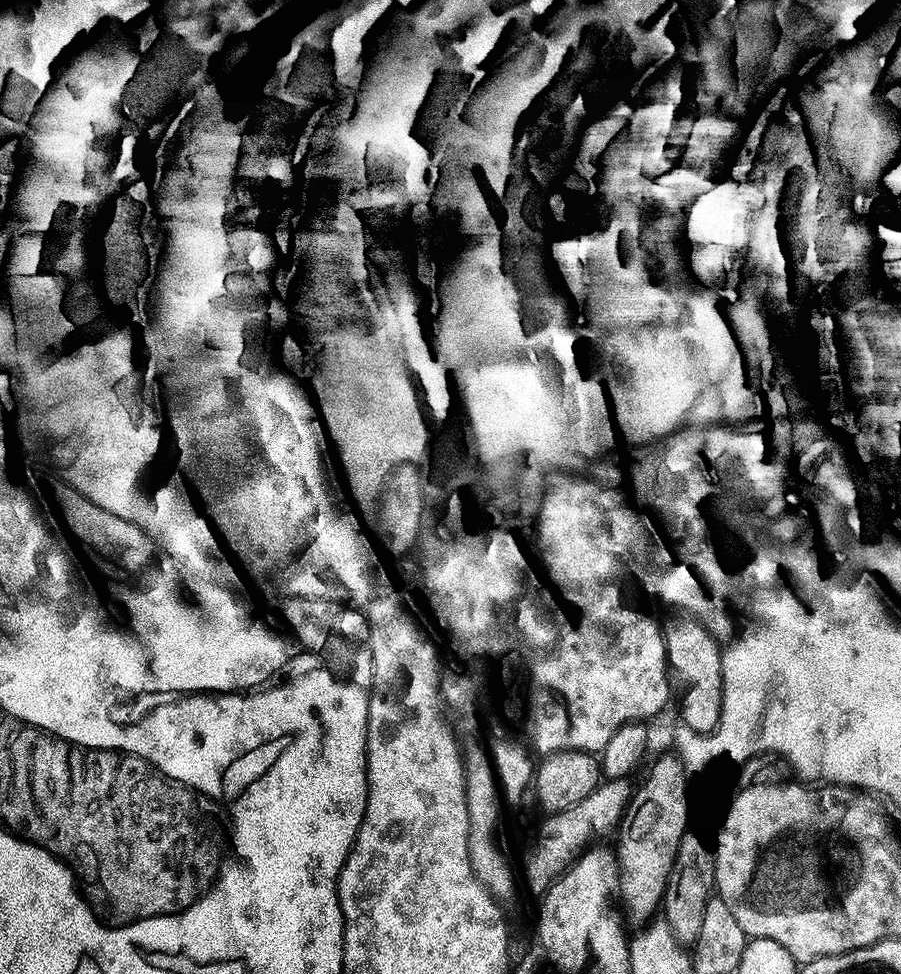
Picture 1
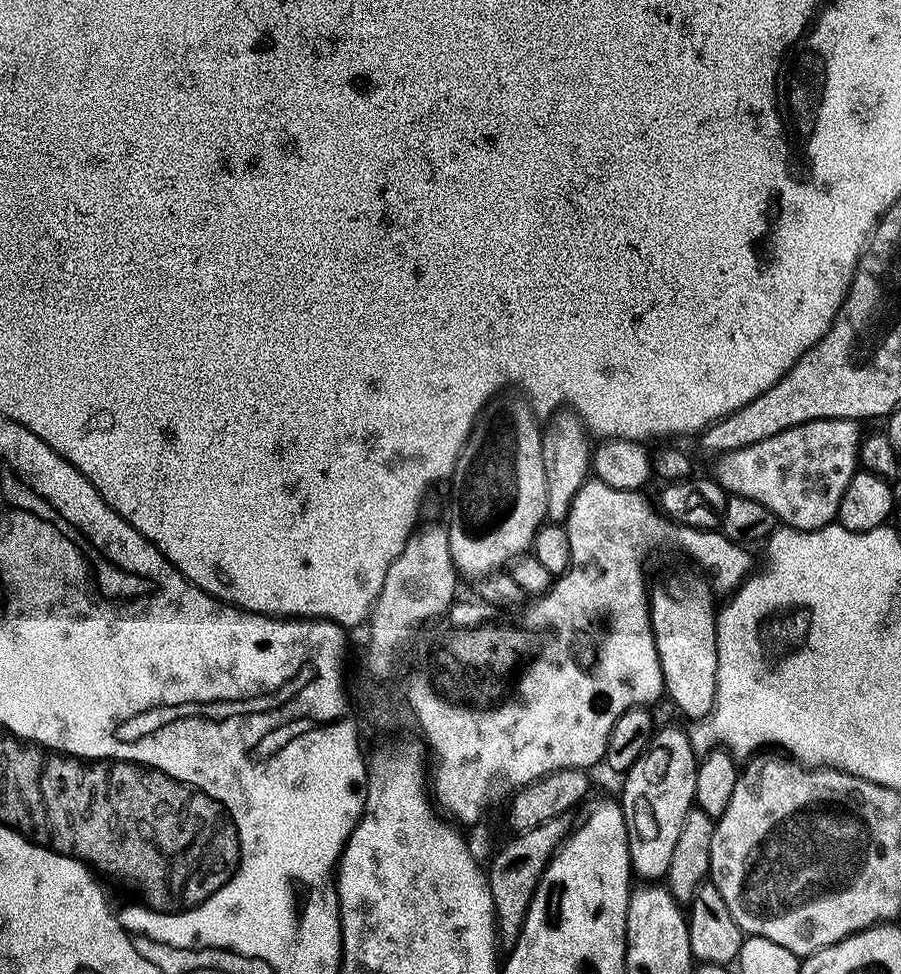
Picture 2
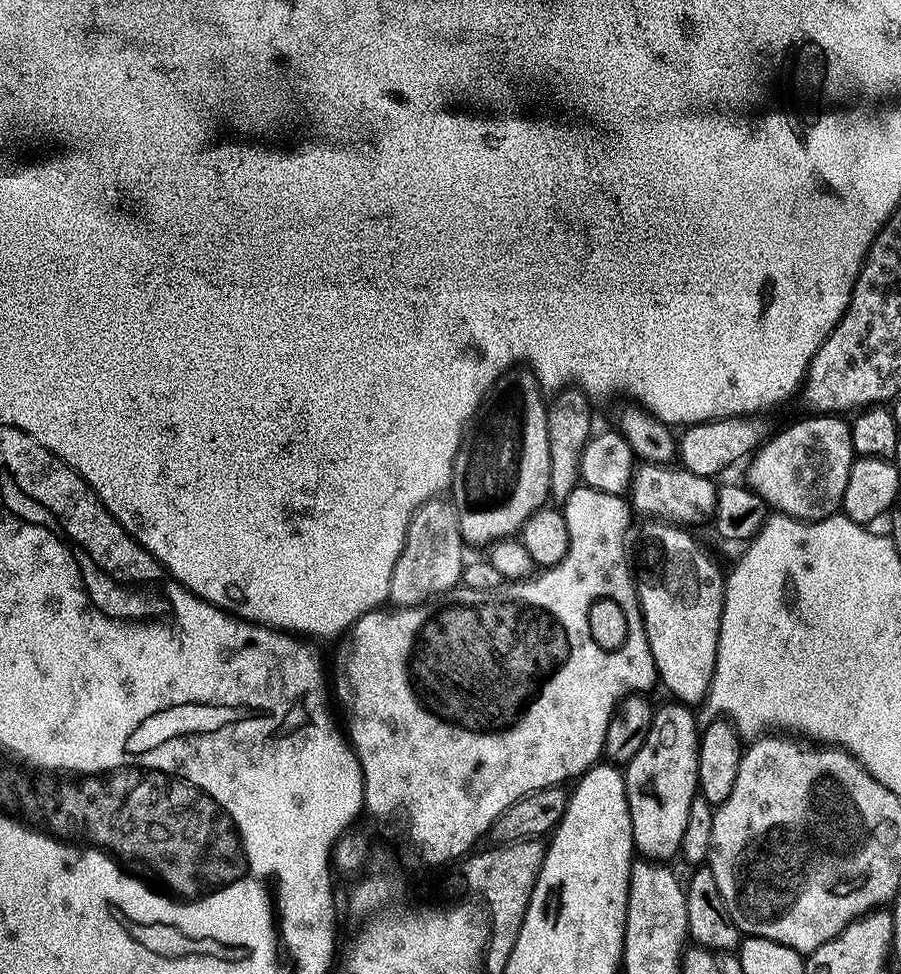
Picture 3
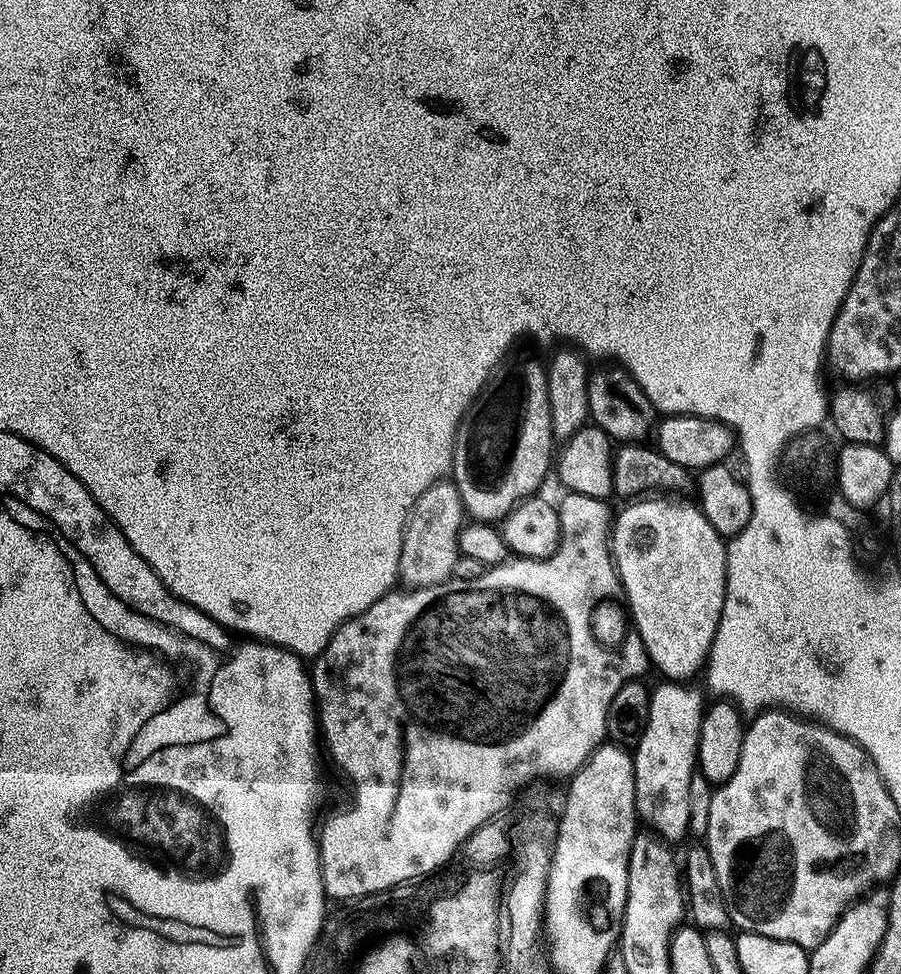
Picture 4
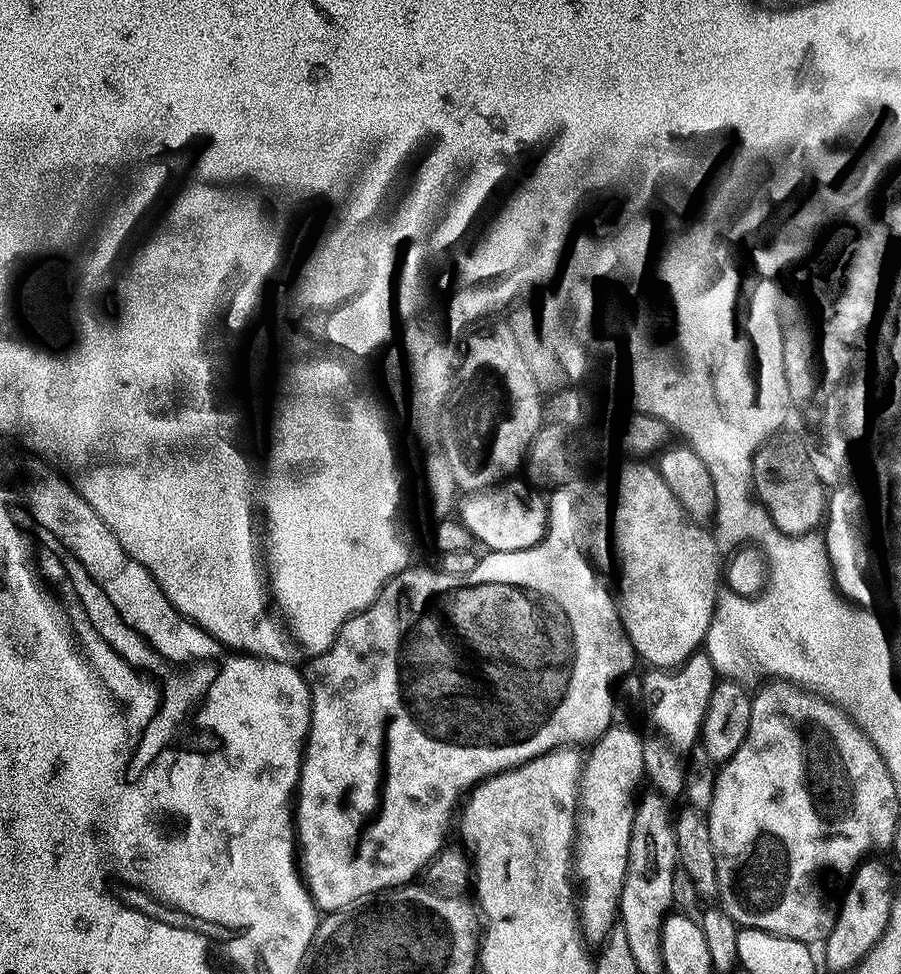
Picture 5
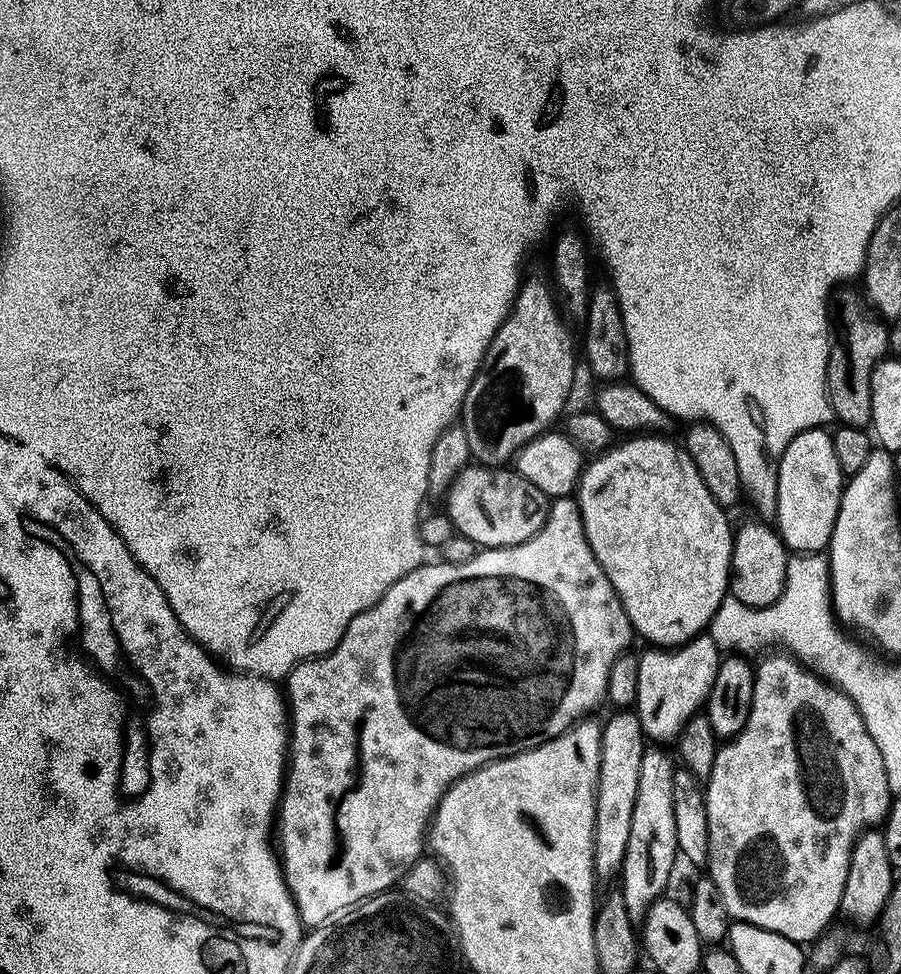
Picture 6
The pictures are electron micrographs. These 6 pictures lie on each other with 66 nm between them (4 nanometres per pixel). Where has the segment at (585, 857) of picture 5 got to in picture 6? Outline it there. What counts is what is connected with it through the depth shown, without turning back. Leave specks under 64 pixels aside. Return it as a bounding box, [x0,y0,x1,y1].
[594,710,646,878]

